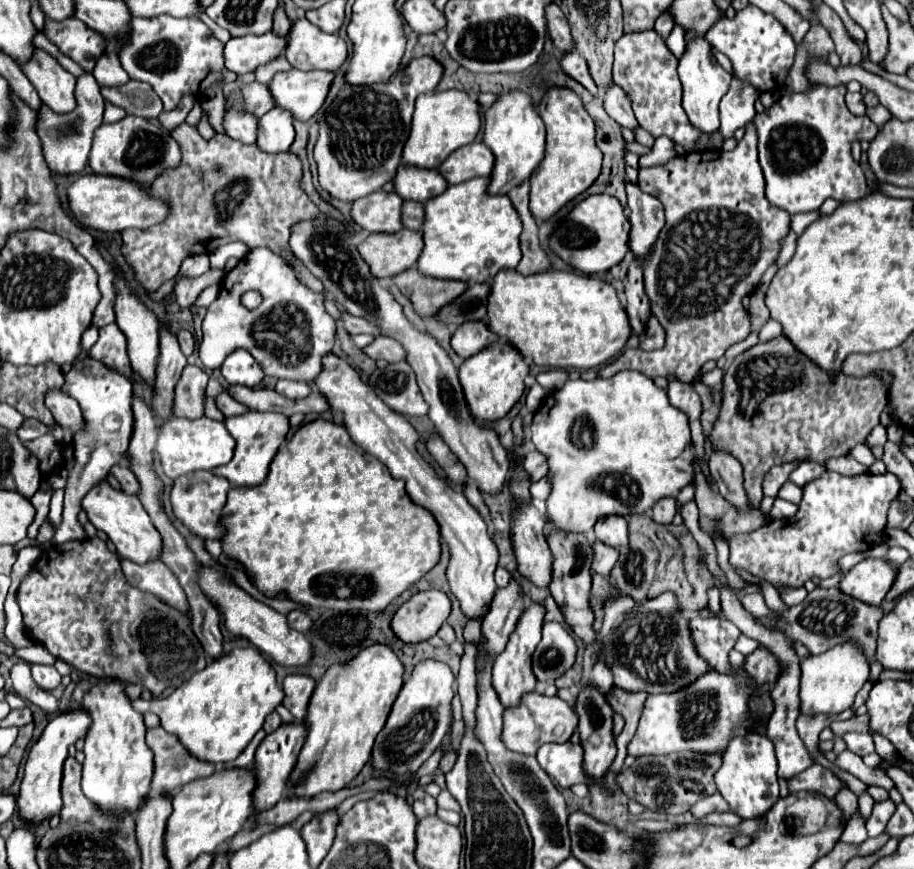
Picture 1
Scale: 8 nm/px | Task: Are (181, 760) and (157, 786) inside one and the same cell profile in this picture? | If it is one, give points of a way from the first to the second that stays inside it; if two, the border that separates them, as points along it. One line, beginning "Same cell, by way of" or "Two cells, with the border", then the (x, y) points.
Same cell, by way of (161, 776)

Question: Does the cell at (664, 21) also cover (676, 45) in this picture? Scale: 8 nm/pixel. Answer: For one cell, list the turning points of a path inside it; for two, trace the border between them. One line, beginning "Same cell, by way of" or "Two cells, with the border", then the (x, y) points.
Two cells, with the border (665, 41), (668, 39), (668, 36), (672, 33), (672, 30), (674, 29), (675, 25)

